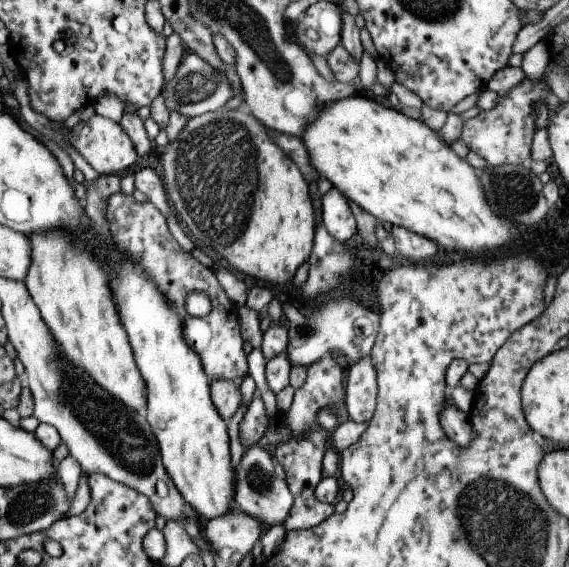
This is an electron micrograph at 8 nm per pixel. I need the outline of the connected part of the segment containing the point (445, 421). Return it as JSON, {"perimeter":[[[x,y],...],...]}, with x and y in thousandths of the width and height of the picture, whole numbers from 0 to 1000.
{"perimeter":[[[787,705],[773,720],[770,730],[770,743],[782,769],[810,790],[817,790],[833,767],[822,737],[824,730],[810,727],[810,723]]]}

